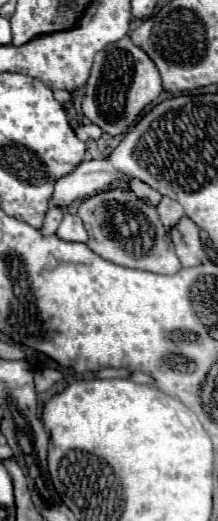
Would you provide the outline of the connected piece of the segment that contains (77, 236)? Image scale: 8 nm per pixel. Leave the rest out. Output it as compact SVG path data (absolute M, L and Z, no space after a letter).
M69 212L61 220L57 236L67 242L87 242L87 232L83 228L81 218L77 214L69 214Z

